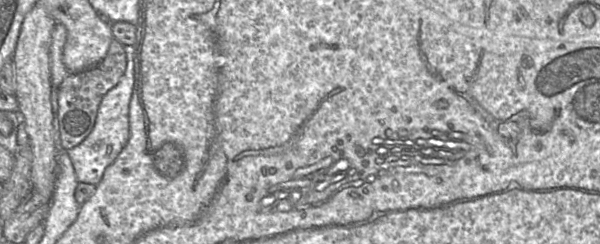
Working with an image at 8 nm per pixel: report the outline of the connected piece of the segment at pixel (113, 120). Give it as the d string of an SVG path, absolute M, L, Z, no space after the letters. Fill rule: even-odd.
M123 45L126 54L126 69L115 87L108 91L99 105L95 124L89 135L77 146L66 150L78 182L98 185L104 170L113 163L129 139L129 104L134 87L135 46Z

